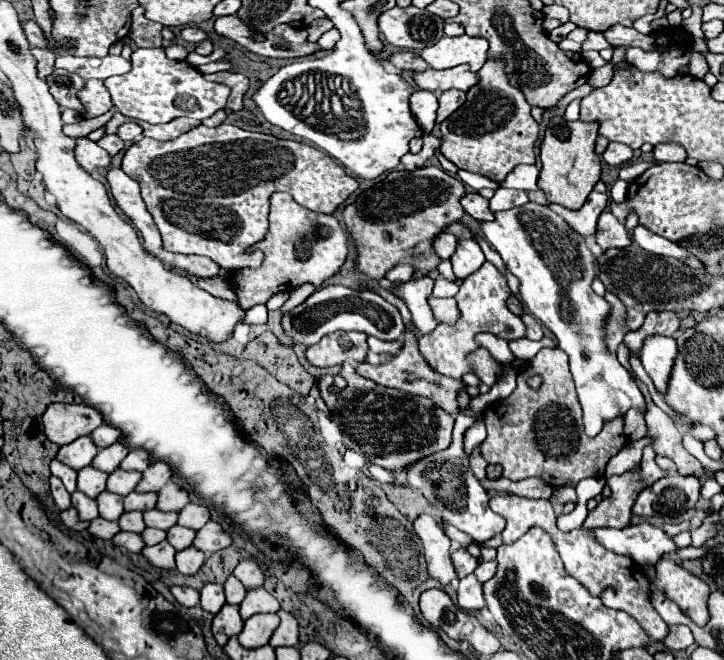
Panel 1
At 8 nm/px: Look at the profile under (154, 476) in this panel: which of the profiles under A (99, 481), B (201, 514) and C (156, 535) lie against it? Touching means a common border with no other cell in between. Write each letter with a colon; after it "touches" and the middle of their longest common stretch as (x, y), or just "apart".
A: apart
B: apart
C: apart

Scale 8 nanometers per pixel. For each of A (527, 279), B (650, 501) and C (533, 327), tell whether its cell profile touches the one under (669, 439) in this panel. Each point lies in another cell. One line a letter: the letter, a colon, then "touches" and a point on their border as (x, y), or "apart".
A: touches (640, 392)
B: touches (687, 474)
C: apart

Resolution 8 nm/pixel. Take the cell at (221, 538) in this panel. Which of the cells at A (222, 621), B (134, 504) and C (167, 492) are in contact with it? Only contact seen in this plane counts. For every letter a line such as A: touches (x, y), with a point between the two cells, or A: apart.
A: apart
B: apart
C: apart

